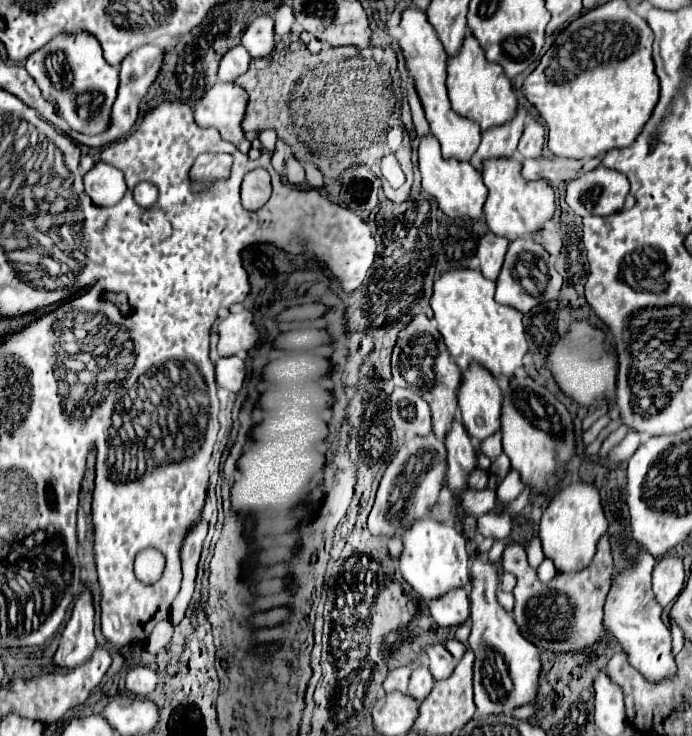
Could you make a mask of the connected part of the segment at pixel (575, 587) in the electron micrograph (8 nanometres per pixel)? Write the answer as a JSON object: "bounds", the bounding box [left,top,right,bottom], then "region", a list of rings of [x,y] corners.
{"bounds":[501,534,611,652],"region":[[[607,534],[601,538],[597,546],[597,554],[585,570],[569,572],[569,574],[559,572],[549,584],[539,582],[537,572],[527,564],[527,554],[519,544],[505,548],[501,566],[505,572],[515,574],[517,578],[517,586],[513,590],[515,594],[513,616],[523,638],[545,650],[561,652],[561,650],[587,648],[597,638],[605,636],[601,624],[603,604],[611,588],[611,546]]]}

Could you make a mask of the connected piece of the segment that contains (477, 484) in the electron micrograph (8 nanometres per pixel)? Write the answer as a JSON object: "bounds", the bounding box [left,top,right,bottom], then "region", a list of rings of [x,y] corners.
{"bounds":[469,470,489,490],"region":[[[475,470],[475,472],[471,474],[471,478],[469,478],[469,486],[475,488],[475,490],[487,488],[487,480],[489,480],[489,476],[487,476],[485,470]]]}

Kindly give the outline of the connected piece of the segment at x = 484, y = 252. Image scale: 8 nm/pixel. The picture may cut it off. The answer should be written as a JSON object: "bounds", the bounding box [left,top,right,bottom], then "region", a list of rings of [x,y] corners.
{"bounds":[477,232,509,282],"region":[[[489,232],[481,238],[481,244],[477,248],[477,258],[481,262],[481,274],[485,278],[489,278],[493,282],[497,280],[497,276],[501,272],[501,266],[503,266],[507,246],[509,246],[509,240],[501,238],[501,236],[495,236],[493,232]]]}

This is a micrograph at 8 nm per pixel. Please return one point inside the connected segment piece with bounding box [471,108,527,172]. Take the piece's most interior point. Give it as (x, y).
(500, 143)

